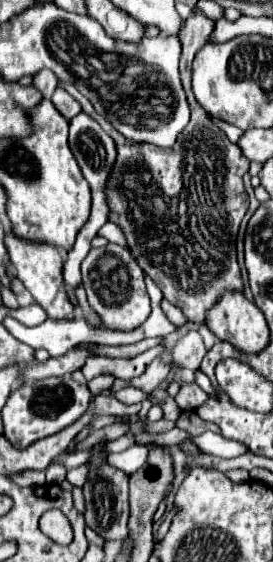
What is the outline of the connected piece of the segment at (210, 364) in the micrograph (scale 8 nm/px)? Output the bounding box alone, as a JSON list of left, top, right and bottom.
[200,342,238,390]

